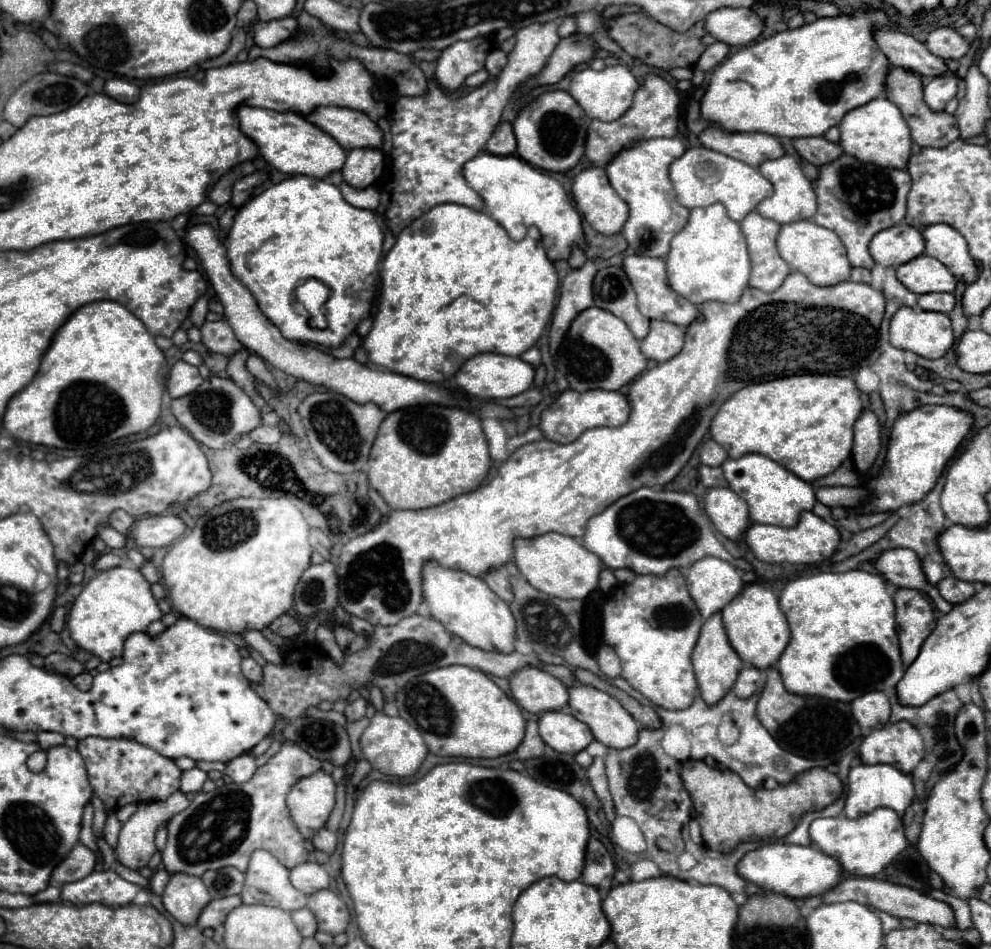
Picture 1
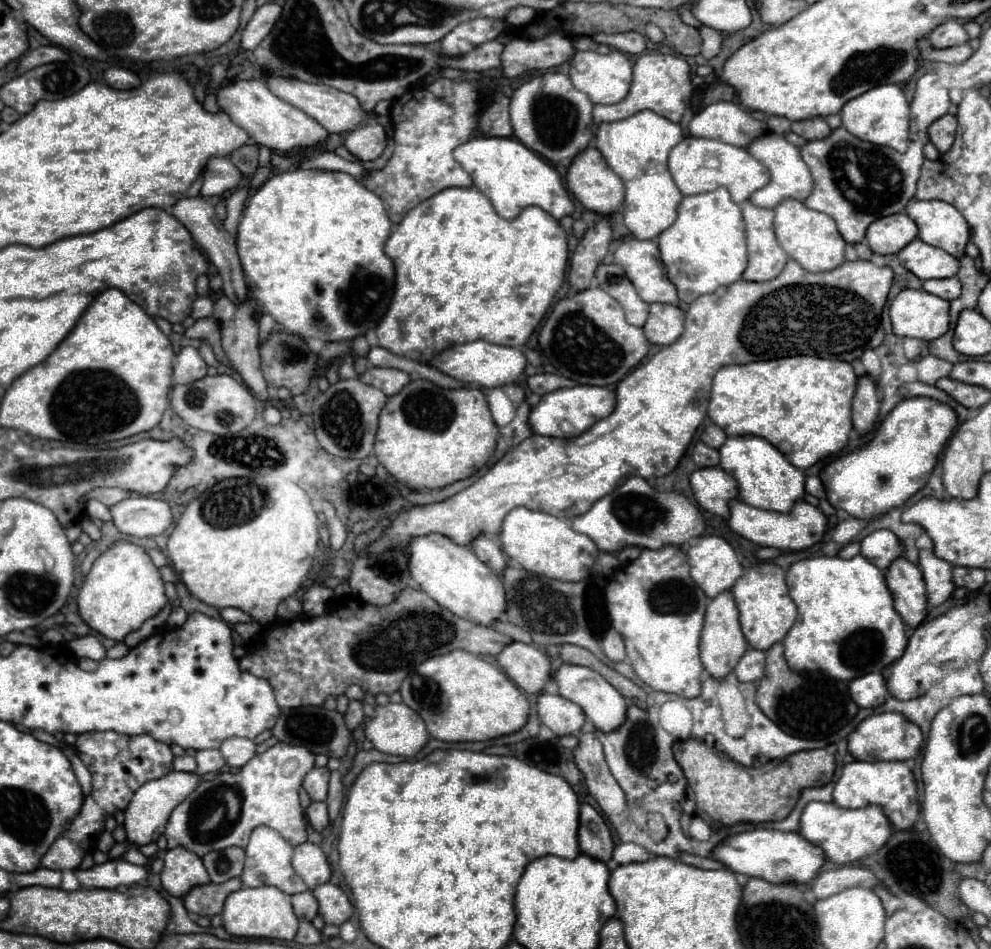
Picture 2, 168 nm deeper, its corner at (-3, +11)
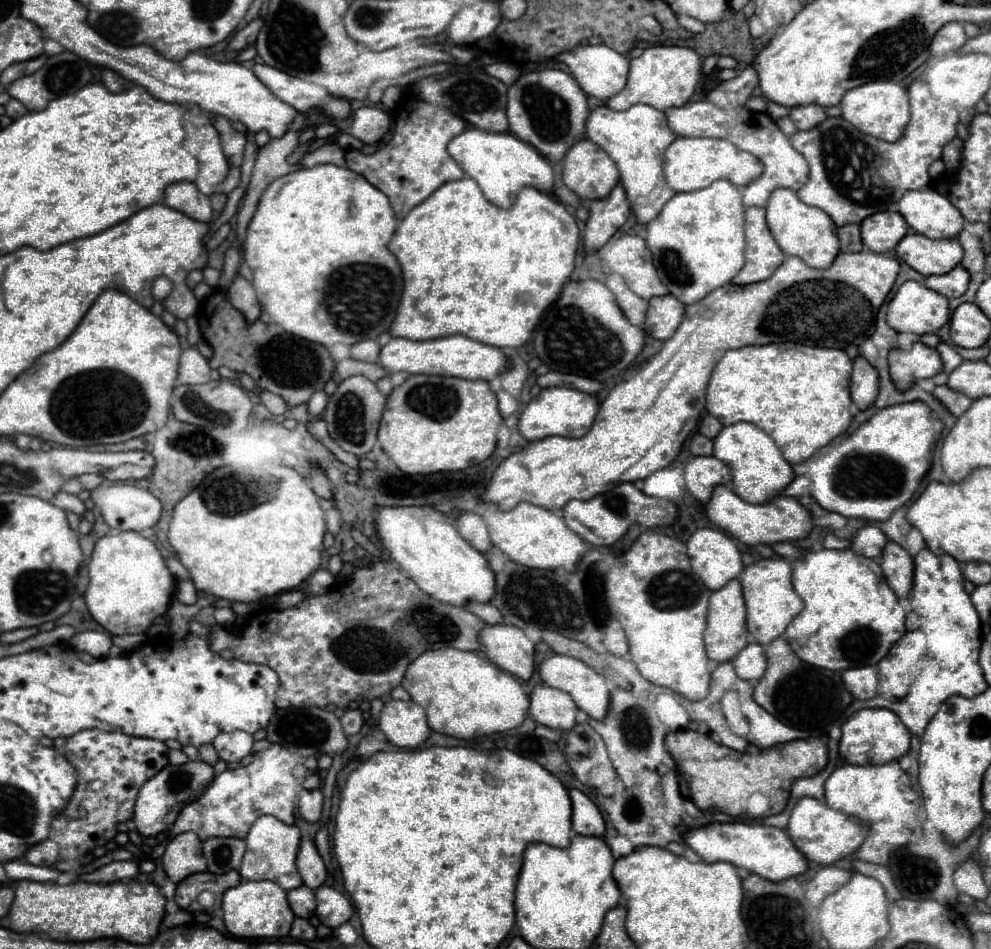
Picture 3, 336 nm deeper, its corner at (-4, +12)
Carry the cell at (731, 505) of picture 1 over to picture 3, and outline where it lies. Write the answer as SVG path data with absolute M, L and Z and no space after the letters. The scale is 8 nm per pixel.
M713 455L691 457L685 465L685 481L687 481L689 493L697 501L707 503L717 485L731 483L731 471L723 461L715 459Z

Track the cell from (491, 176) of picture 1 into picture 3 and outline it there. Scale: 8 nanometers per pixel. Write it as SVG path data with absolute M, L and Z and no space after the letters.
M467 127L463 133L453 137L447 145L449 155L457 161L457 165L475 179L483 191L483 195L495 203L497 207L511 207L515 201L515 195L519 193L519 187L531 185L539 187L539 191L551 191L553 193L553 171L549 163L545 161L535 147L529 143L523 143L519 137L511 133L493 133L483 131L477 127Z

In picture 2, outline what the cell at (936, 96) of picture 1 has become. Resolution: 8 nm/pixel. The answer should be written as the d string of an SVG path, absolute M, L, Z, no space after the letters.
M930 72L924 74L916 84L916 94L910 104L912 110L910 144L904 154L894 152L892 148L882 148L858 140L842 126L832 130L832 134L826 140L812 140L800 148L802 158L808 164L814 178L814 190L804 204L812 210L832 216L838 224L842 238L848 244L862 242L868 226L874 220L902 212L906 204L912 200L920 176L920 166L924 162L922 148L928 142L926 128L934 120L944 116L950 108L948 90L942 88L936 80L940 80L940 76Z

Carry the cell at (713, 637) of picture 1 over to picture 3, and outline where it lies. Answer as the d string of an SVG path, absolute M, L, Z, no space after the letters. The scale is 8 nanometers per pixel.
M733 579L719 591L711 593L709 599L709 613L707 613L707 629L705 629L705 645L707 645L707 655L713 661L729 661L733 659L747 643L749 643L749 633L745 625L745 603L743 603L743 591L741 583Z

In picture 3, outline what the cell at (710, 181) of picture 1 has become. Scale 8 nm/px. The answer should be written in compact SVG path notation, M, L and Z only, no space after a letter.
M677 137L667 147L663 161L665 161L663 171L665 171L667 185L677 193L709 187L717 179L727 179L737 187L745 187L747 183L751 183L751 179L755 179L755 175L759 175L759 171L763 171L763 165L759 163L759 159L755 159L755 155L737 149L727 139Z

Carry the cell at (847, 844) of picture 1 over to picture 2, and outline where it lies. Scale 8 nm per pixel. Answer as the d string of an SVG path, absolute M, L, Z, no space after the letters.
M810 802L802 812L800 826L802 826L800 834L808 842L820 846L826 852L826 858L834 864L852 864L852 862L858 862L860 858L876 854L894 832L890 818L884 814L884 810L880 806L848 810L834 802L830 802L830 804Z

